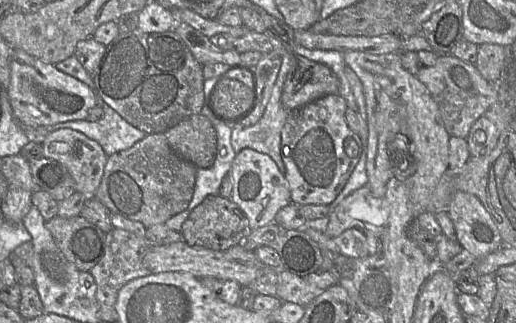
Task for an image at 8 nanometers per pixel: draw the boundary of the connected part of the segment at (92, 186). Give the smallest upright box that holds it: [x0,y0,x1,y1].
[41,128,108,199]

